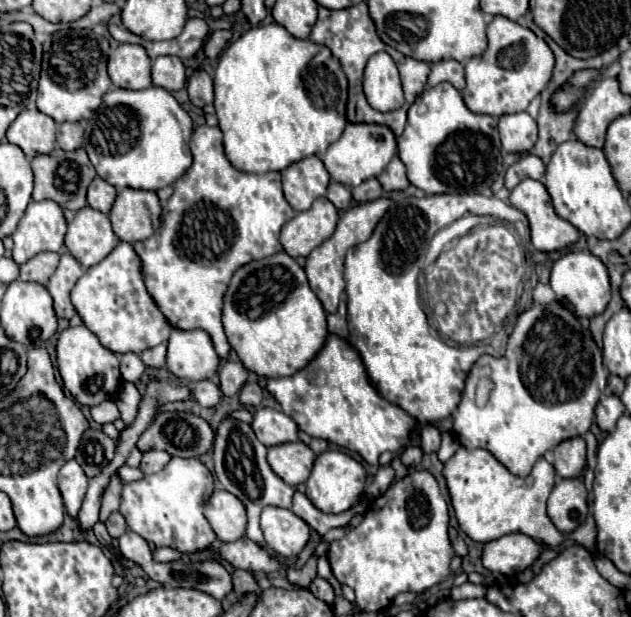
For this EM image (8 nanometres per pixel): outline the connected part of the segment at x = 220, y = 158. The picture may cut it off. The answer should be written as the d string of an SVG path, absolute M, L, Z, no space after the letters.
M200 125L192 133L190 151L194 155L192 167L174 183L174 193L166 203L164 221L156 235L136 241L134 249L142 259L142 271L146 287L170 325L178 329L204 329L210 333L216 353L226 359L230 343L222 327L222 299L234 271L248 261L256 261L282 251L280 229L294 217L294 209L288 205L280 185L280 173L242 173L230 165L222 147L222 131L218 127Z

